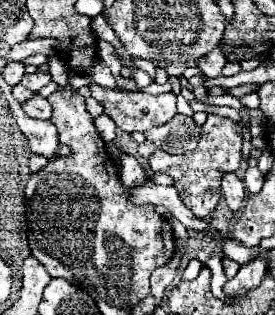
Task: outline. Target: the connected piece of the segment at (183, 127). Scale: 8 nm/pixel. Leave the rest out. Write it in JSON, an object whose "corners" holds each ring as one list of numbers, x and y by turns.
{"corners":[[175,115,169,123,145,131,147,141,171,155,183,155,193,151,199,143,199,135,201,127,197,127,193,119,185,115]]}

